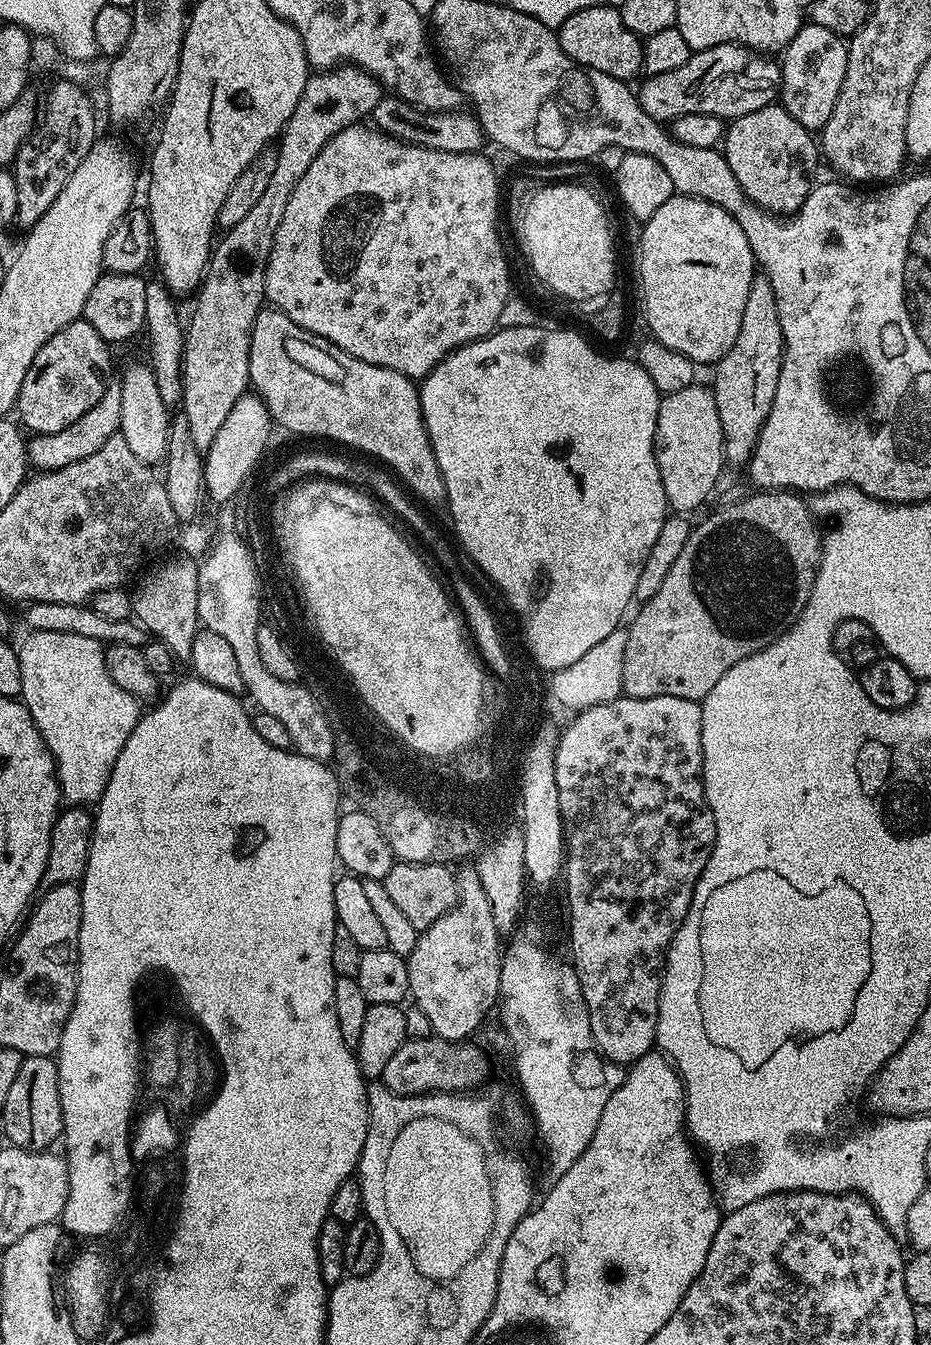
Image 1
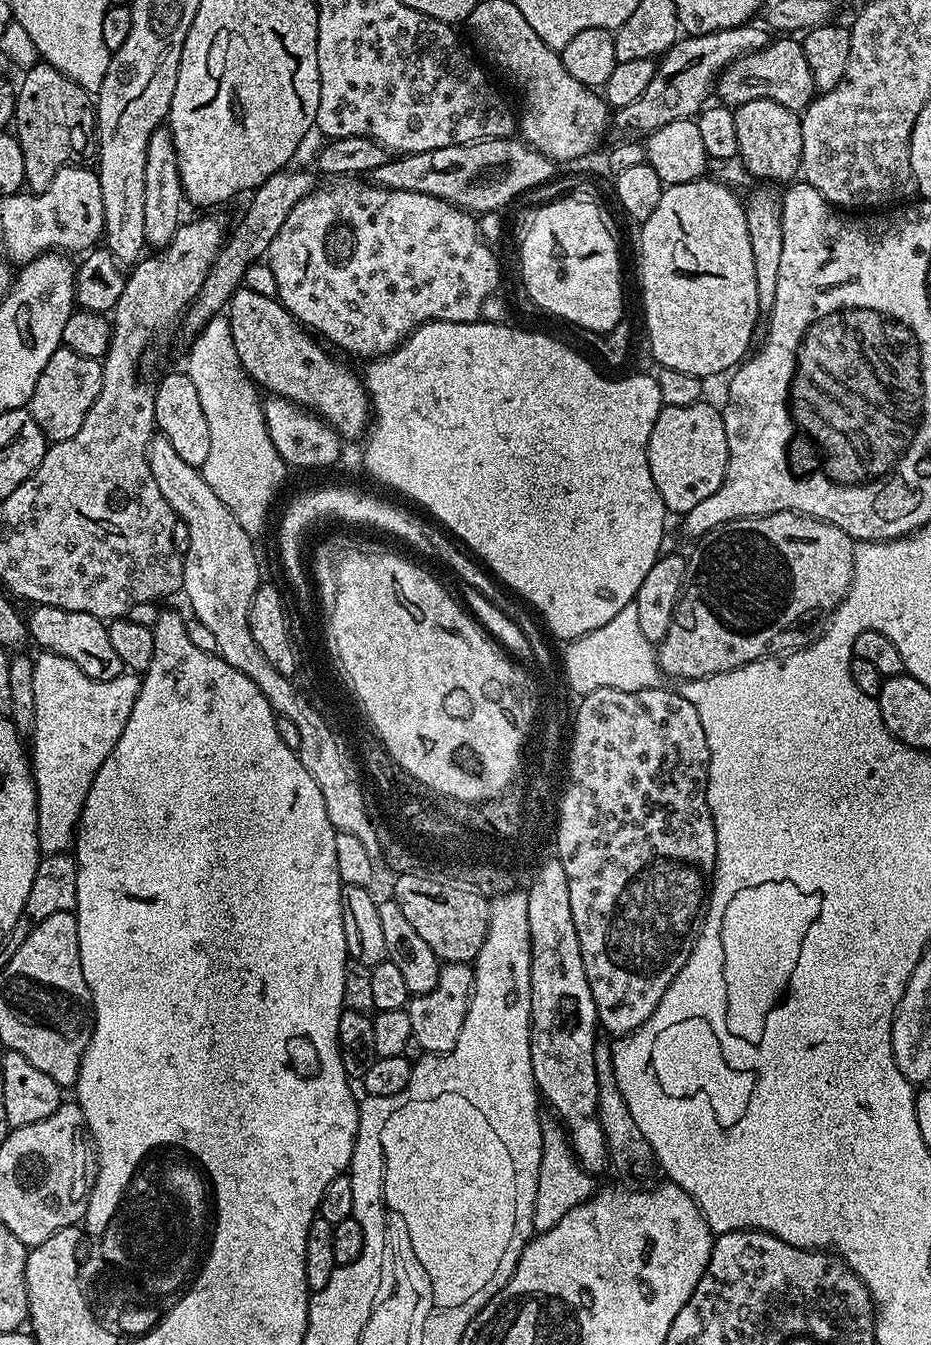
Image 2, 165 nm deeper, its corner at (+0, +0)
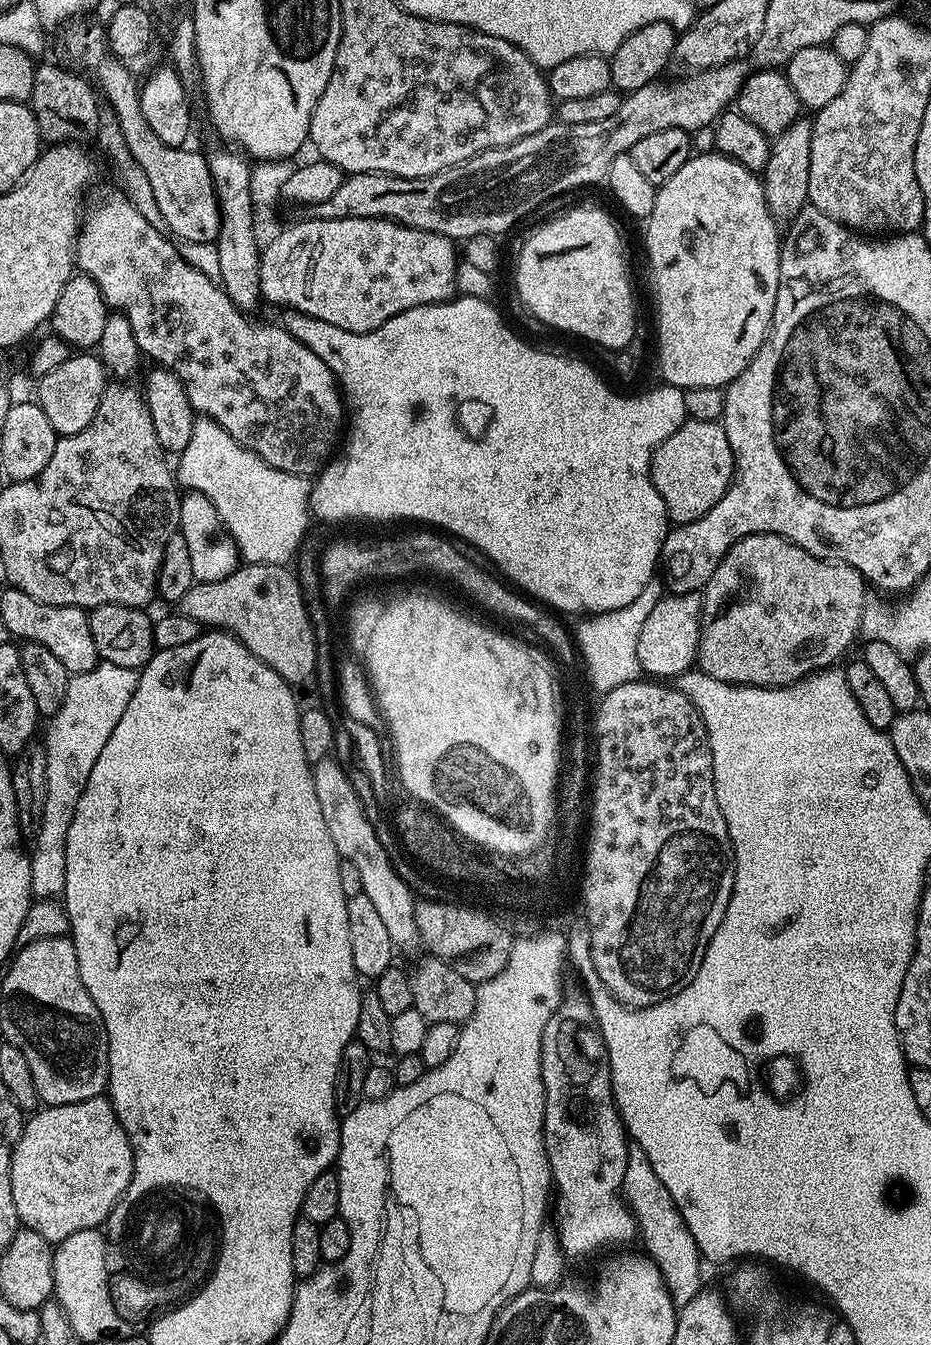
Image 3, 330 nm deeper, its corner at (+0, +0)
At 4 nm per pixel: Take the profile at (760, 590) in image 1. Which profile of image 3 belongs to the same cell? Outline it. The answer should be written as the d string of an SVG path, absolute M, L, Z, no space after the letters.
M755 532L753 536L734 542L702 589L700 641L696 651L699 671L727 684L784 688L823 668L833 667L849 655L848 647L860 636L860 623L866 607L864 588L865 578L854 570L854 566L819 560L814 554L802 550L802 546L778 534Z

